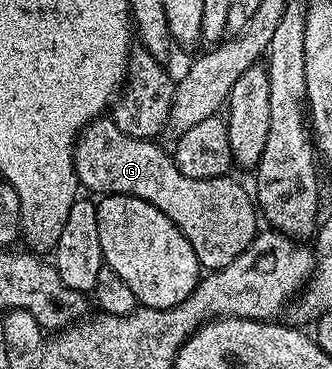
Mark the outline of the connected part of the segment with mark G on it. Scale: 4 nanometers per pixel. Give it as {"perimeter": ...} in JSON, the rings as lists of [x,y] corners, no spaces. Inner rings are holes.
{"perimeter":[[[110,118],[91,120],[77,136],[76,149],[72,155],[79,187],[89,188],[90,191],[96,192],[95,194],[142,198],[150,202],[150,206],[158,206],[158,210],[162,210],[162,214],[166,214],[166,218],[170,218],[170,222],[178,226],[186,242],[190,242],[201,269],[215,270],[230,266],[230,262],[234,262],[234,258],[238,258],[242,250],[250,246],[258,231],[258,208],[249,189],[247,192],[238,181],[232,180],[231,175],[219,176],[213,180],[186,178],[186,174],[178,170],[175,159],[169,153],[167,156],[158,145],[159,143],[139,140],[118,130],[118,126]]]}

